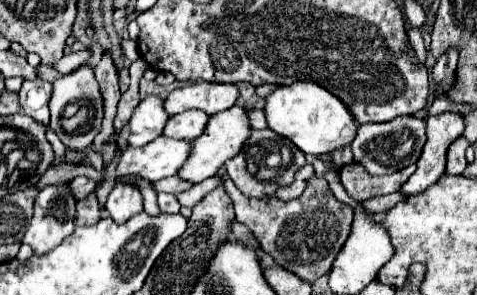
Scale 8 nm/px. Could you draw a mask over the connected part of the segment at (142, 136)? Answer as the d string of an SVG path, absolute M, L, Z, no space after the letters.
M147 95L133 109L133 115L129 119L131 135L127 139L127 143L131 147L147 145L147 143L151 143L155 137L159 137L163 133L163 127L165 127L167 119L169 119L163 103L165 101L161 97Z

